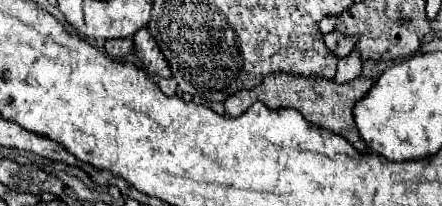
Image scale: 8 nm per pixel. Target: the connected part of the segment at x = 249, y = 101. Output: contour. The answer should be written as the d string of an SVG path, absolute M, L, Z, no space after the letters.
M272 72L272 74L266 74L254 90L234 92L224 102L224 108L228 116L238 116L238 110L248 110L256 100L268 104L270 108L290 106L290 108L296 108L308 122L314 122L320 128L326 128L330 132L344 136L356 150L366 152L366 142L358 136L358 130L354 128L352 106L354 106L354 100L362 98L370 88L372 88L372 78L366 78L366 76L358 76L352 82L338 84L336 80L328 80L324 76L300 76L300 74L294 76L286 72Z

